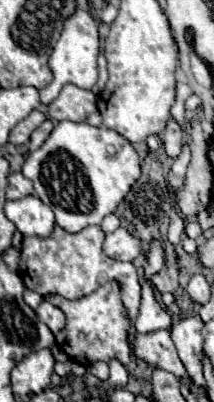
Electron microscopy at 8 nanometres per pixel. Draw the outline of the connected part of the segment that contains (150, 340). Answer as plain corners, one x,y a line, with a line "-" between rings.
134,331
132,351
134,351
136,359
142,359
142,361
150,363
152,367
162,367
162,369
174,373
182,381
188,379
188,373
182,367
182,361
178,359
176,347
174,347
168,331
154,331
154,333

